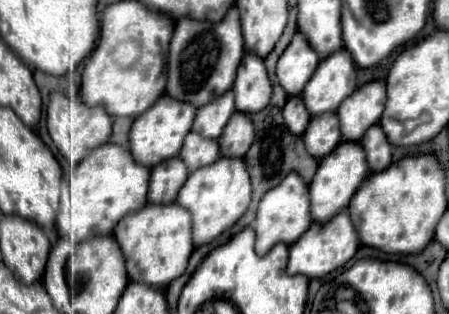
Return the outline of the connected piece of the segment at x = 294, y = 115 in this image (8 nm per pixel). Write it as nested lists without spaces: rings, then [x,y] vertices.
[[[290,97],[284,107],[284,123],[294,135],[302,135],[306,131],[306,125],[310,123],[310,115],[304,107],[302,97]]]

